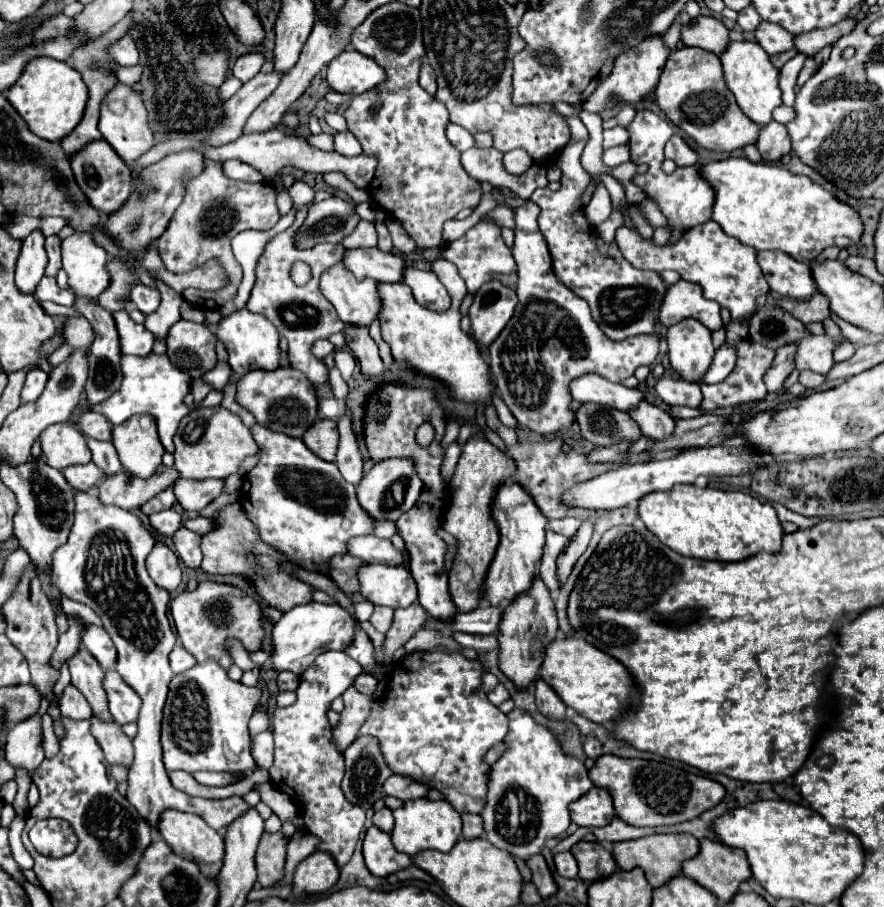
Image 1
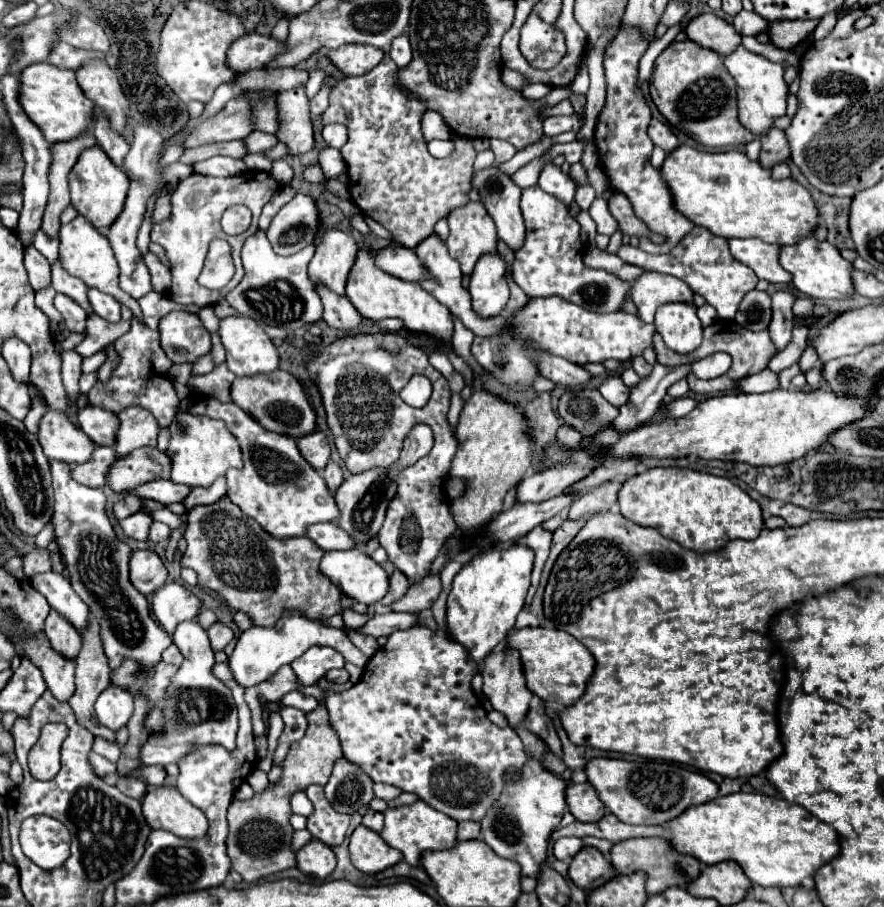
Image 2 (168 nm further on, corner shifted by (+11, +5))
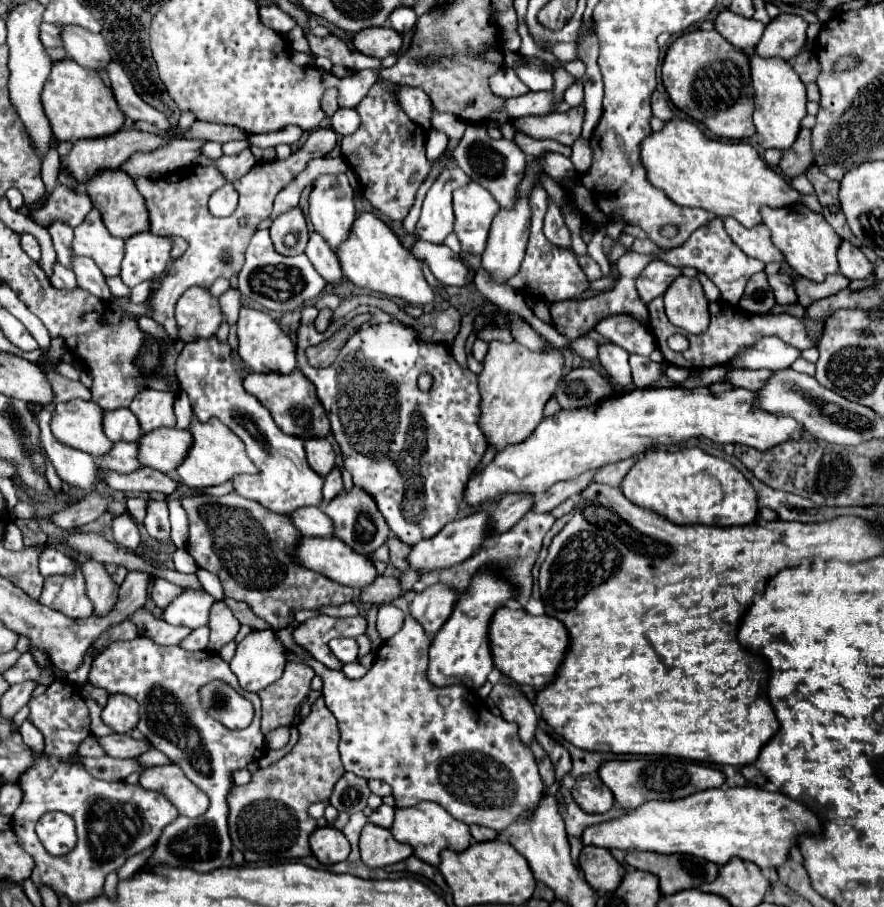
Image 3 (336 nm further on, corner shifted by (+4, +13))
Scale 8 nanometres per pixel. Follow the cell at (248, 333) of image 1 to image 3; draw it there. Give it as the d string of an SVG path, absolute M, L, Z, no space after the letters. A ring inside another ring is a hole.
M242 307L236 333L240 343L238 355L254 373L290 373L296 369L296 349L292 339L280 329L280 325L268 313Z

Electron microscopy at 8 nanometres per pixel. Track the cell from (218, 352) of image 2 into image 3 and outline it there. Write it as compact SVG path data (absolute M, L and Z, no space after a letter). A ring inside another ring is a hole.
M228 289L218 301L228 325L234 325L238 321L238 311L240 311L240 291Z

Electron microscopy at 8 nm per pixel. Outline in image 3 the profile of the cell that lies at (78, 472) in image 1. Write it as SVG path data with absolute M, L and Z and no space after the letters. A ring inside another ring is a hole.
M114 443L114 447L100 457L98 469L114 471L114 473L132 473L140 467L136 459L136 443Z

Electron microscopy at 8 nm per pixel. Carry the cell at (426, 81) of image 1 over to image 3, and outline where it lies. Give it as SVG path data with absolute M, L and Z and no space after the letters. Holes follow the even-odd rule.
M398 7L392 15L390 15L390 27L392 29L396 29L398 33L406 33L406 31L410 31L412 27L414 27L414 23L416 23L416 13L412 11L412 9L408 9L408 7Z

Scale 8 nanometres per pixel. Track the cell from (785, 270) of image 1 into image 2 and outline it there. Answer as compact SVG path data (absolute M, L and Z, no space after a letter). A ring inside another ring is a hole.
M729 239L729 249L731 255L743 265L751 267L759 279L767 279L769 283L789 283L789 273L785 273L785 269L781 269L777 261L777 245L763 243L757 239Z

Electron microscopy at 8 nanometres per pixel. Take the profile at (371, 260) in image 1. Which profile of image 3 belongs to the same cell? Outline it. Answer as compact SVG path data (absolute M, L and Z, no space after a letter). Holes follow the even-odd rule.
M418 239L412 245L412 255L418 261L426 263L432 275L444 285L462 287L474 279L474 271L446 245L434 245L434 243Z

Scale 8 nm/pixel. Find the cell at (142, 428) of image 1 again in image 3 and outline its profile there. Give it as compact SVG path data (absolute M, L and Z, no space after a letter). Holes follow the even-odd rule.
M144 389L130 403L130 411L138 417L142 433L148 433L158 427L176 425L172 403L174 403L174 393L160 393L160 391Z

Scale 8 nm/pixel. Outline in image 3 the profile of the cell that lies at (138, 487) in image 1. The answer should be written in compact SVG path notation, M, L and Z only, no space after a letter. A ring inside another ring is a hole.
M160 427L140 437L138 461L142 467L152 467L162 473L174 473L192 447L192 435L182 429Z

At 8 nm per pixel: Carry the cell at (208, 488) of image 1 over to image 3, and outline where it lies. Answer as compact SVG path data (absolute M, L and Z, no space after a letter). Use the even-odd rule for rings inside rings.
M140 467L128 475L120 475L120 473L110 473L110 471L98 471L98 475L114 489L114 491L124 491L130 495L144 495L144 493L164 493L164 495L172 495L178 487L180 481L164 475L156 469L150 467Z

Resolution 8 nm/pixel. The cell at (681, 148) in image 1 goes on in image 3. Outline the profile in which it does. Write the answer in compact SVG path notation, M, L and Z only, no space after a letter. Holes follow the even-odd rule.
M656 91L656 93L652 95L652 113L654 113L654 117L658 117L662 123L666 123L666 121L672 119L672 109L670 109L670 105L668 105L668 101L666 101L666 95L660 93L660 91Z

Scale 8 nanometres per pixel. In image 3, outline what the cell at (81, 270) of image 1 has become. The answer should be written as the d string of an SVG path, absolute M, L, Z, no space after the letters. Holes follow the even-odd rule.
M92 209L92 213L88 213L88 217L78 227L74 227L72 249L76 255L90 257L106 277L120 275L124 241L106 229L98 209Z

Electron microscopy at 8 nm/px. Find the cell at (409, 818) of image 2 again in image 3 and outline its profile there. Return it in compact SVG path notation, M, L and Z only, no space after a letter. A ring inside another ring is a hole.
M422 801L420 805L414 805L412 809L396 809L396 819L392 825L392 835L400 843L408 843L414 849L414 855L430 865L440 863L440 851L452 849L452 851L464 851L470 845L470 831L468 825L462 821L456 821L444 807L436 803Z

